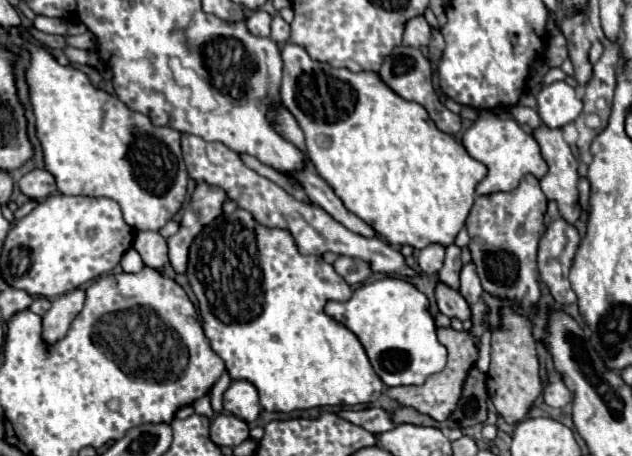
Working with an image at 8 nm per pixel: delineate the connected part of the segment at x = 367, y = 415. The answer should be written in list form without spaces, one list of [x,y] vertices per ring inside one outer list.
[[[367,407],[367,409],[359,409],[359,411],[347,411],[347,409],[343,409],[337,415],[343,417],[343,419],[347,419],[347,421],[351,421],[353,425],[359,425],[359,427],[375,433],[375,435],[379,435],[379,433],[389,431],[391,427],[395,427],[393,421],[391,421],[391,417],[387,415],[387,411],[383,411],[379,407]]]

